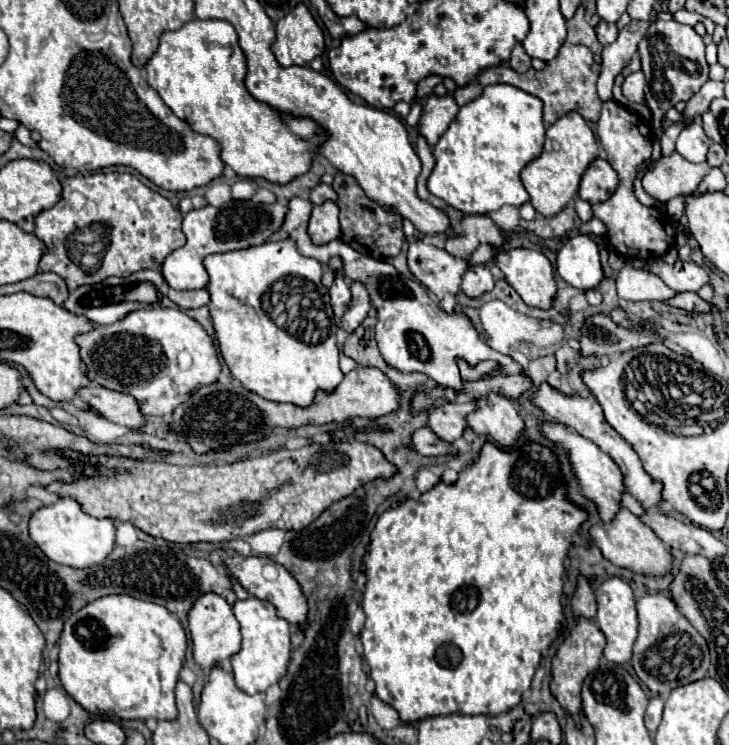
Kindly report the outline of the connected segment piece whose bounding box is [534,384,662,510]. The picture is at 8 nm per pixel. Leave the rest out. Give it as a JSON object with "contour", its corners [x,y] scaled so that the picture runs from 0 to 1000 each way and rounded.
{"contour":[[[743,515],[733,526],[733,542],[738,548],[743,548],[749,558],[776,569],[779,574],[787,574],[793,583],[804,585],[807,591],[815,591],[815,596],[820,596],[820,601],[826,601],[826,607],[831,607],[848,623],[848,628],[856,639],[859,660],[867,663],[883,679],[883,685],[905,679],[905,674],[908,674],[908,647],[900,647],[894,639],[889,639],[889,634],[881,628],[881,620],[878,620],[875,609],[870,607],[870,601],[831,566],[831,561],[826,558],[826,548],[823,548],[820,537],[815,537],[815,532],[807,532],[807,534],[782,532],[782,534],[776,534],[765,523],[754,521],[752,515]]]}

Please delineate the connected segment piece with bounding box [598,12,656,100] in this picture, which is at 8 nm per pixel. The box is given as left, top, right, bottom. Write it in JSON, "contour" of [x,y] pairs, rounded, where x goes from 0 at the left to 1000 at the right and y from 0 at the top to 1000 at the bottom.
{"contour":[[[894,16],[894,24],[889,30],[867,27],[856,40],[850,40],[848,51],[840,59],[829,62],[829,70],[826,70],[829,83],[826,83],[826,94],[823,94],[823,102],[820,102],[820,129],[823,129],[823,134],[840,134],[840,113],[842,113],[845,99],[850,99],[850,94],[872,72],[875,56],[881,54],[886,38],[897,27],[900,27],[900,16]]]}

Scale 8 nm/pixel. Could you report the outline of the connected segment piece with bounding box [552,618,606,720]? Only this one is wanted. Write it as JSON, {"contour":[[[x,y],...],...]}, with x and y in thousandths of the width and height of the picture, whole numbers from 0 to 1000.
{"contour":[[[793,830],[790,840],[782,846],[779,856],[771,862],[771,867],[763,872],[763,881],[757,883],[757,929],[771,945],[771,950],[787,961],[787,966],[793,966],[796,961],[798,915],[809,902],[815,902],[815,897],[820,897],[829,864],[831,864],[831,856],[818,835],[807,830]]]}

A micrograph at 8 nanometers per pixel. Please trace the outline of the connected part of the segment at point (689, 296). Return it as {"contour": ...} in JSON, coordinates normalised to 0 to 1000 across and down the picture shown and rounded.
{"contour":[[[933,392],[927,400],[916,403],[916,408],[925,408],[927,413],[936,413],[941,419],[974,421],[974,408],[968,408],[955,392]]]}

